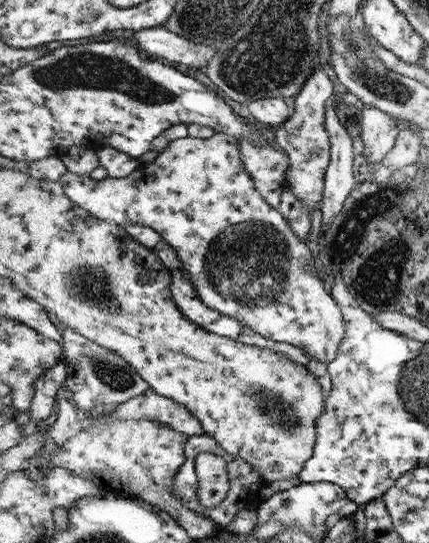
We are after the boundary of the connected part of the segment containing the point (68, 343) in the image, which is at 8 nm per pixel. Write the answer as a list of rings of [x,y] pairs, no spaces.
[[[70,327],[65,329],[63,335],[70,370],[67,384],[79,408],[89,411],[94,406],[121,405],[134,397],[146,394],[151,388],[151,384],[138,372],[138,369],[120,354],[112,352]]]

